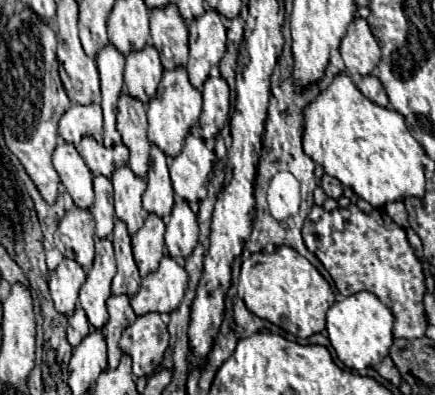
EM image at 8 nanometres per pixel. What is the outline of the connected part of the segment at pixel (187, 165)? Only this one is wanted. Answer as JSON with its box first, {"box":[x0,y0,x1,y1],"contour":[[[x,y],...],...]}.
{"box":[169,133,215,201],"contour":[[[193,133],[187,135],[181,153],[169,161],[175,195],[185,201],[205,199],[213,161],[215,153],[205,145],[205,141]]]}

